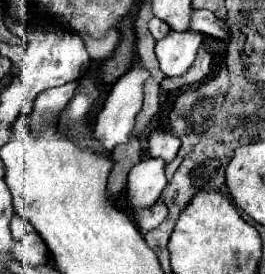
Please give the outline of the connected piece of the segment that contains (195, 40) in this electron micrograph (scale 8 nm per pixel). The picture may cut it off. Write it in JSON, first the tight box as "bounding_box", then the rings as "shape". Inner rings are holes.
{"bounding_box":[156,30,202,76],"shape":[[[170,30],[168,36],[156,42],[156,56],[160,62],[160,70],[166,76],[182,76],[192,66],[196,52],[202,44],[202,34],[188,30],[176,32]]]}

